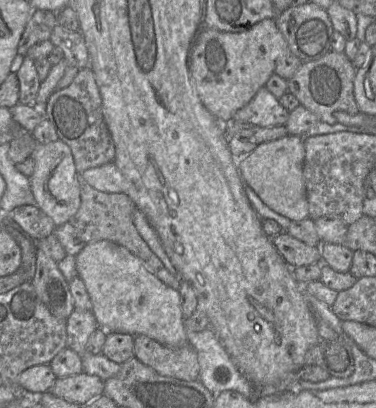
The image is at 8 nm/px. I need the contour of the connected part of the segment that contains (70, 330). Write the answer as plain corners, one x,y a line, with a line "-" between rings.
74,309
68,317
66,325
67,347
78,354
86,352
87,341
98,327
93,312

